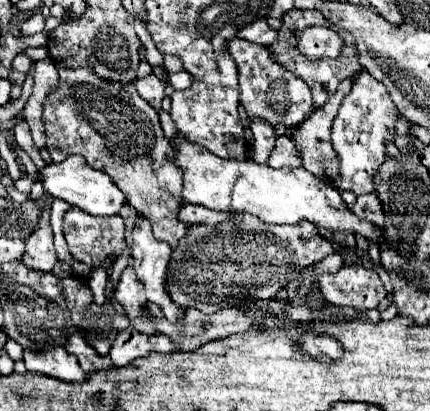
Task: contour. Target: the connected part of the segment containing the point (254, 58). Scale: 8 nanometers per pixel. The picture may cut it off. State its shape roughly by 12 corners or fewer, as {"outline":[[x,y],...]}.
{"outline":[[233,38],[249,120],[299,126],[309,86],[269,46]]}

